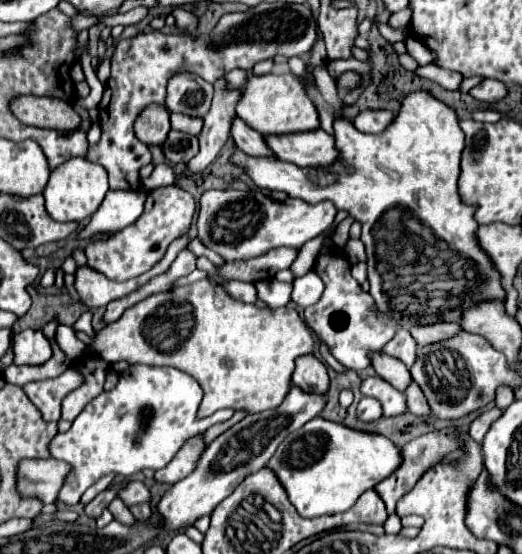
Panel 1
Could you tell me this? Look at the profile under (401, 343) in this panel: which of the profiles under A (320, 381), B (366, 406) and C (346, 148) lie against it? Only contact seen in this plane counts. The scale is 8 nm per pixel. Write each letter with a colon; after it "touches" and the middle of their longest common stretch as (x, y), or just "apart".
A: apart
B: apart
C: touches (403, 327)

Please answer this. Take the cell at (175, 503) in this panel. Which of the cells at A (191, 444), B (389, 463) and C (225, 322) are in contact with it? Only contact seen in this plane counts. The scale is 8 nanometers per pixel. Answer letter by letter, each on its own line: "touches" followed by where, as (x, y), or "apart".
A: touches (195, 468)
B: touches (288, 435)
C: touches (275, 406)

